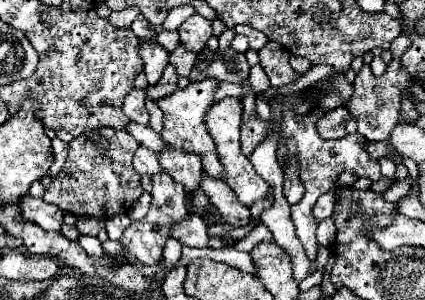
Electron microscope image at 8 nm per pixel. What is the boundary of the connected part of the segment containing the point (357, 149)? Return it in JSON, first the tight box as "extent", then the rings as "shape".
{"extent":[270,73,382,273],"shape":[[[342,73],[334,75],[332,77],[334,81],[334,89],[332,93],[328,95],[318,95],[318,89],[316,87],[310,87],[304,91],[304,101],[298,99],[298,97],[288,97],[288,99],[282,99],[278,101],[280,109],[278,107],[272,107],[272,119],[270,119],[270,125],[276,121],[276,119],[282,119],[282,137],[280,137],[280,143],[288,139],[288,157],[294,157],[300,161],[300,179],[306,187],[306,193],[302,197],[302,201],[291,206],[291,217],[294,225],[296,225],[296,235],[298,239],[302,241],[304,249],[306,249],[306,255],[310,257],[310,273],[316,271],[316,251],[318,251],[318,243],[316,243],[316,221],[312,217],[312,207],[314,203],[318,201],[320,195],[328,193],[342,171],[354,171],[358,177],[368,177],[372,181],[378,181],[382,175],[380,175],[380,165],[378,161],[370,159],[368,153],[364,151],[364,143],[366,139],[360,137],[360,133],[352,133],[344,139],[338,139],[338,141],[324,141],[318,131],[316,131],[316,121],[326,113],[326,111],[332,111],[334,107],[340,107],[344,105],[344,101],[348,101],[352,97],[352,85],[344,79]]]}

